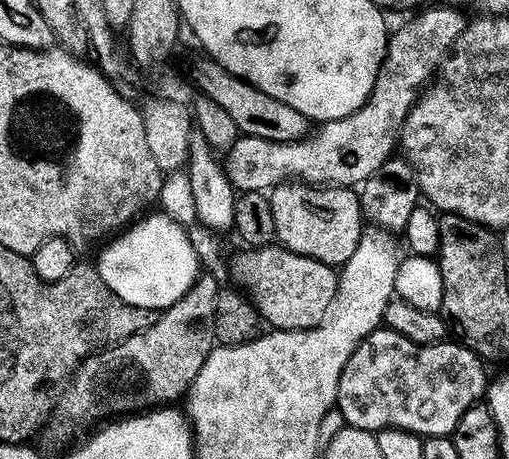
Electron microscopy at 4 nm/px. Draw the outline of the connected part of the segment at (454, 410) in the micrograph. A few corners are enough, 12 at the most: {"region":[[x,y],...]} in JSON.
{"region":[[379,327],[337,385],[347,426],[448,437],[490,382],[450,339]]}

